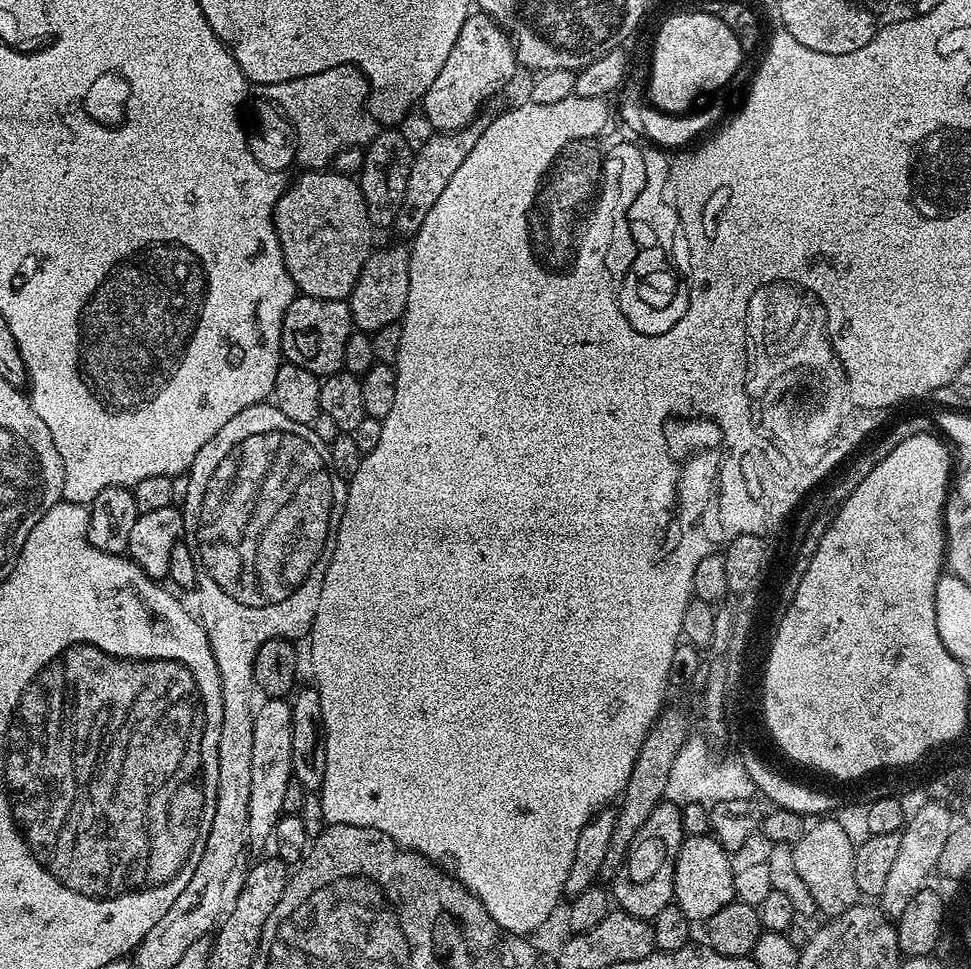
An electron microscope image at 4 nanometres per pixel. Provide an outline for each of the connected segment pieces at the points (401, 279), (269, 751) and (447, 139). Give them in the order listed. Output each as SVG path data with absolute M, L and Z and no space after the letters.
M377 247L362 266L362 274L358 274L358 282L347 299L353 325L359 331L371 334L382 330L382 326L397 323L404 315L409 294L409 249Z
M284 698L265 699L254 718L254 750L250 753L250 818L248 842L254 849L269 843L275 833L276 823L283 813L286 786L292 775L291 731L292 705Z
M477 118L457 132L436 132L421 148L419 145L415 149L410 166L410 182L406 182L404 201L396 215L395 231L400 231L402 235L408 236L407 238L415 237L422 222L426 222L426 214L430 214L430 206L434 206L434 202L438 202L438 198L442 194L442 190L446 190L450 178L454 178L454 170L458 170L458 166L462 166L462 162L466 162L466 154L470 154L470 150L474 150L474 142L478 142L478 138L482 138L484 126L485 121Z

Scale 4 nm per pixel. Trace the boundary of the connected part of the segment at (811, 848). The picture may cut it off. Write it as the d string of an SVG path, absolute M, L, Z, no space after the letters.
M820 818L813 824L816 824L813 828L812 825L805 827L800 841L792 845L794 866L814 897L817 913L825 912L828 918L840 916L861 899L858 882L854 882L856 845L847 838L846 831L834 818Z

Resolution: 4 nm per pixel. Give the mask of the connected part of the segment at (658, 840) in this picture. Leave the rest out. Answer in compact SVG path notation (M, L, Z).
M661 802L638 830L629 847L624 868L610 884L610 892L619 911L650 922L661 910L666 910L668 904L673 903L674 866L685 839L681 809L675 803Z

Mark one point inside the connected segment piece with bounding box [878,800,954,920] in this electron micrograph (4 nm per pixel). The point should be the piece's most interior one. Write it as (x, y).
(922, 839)

